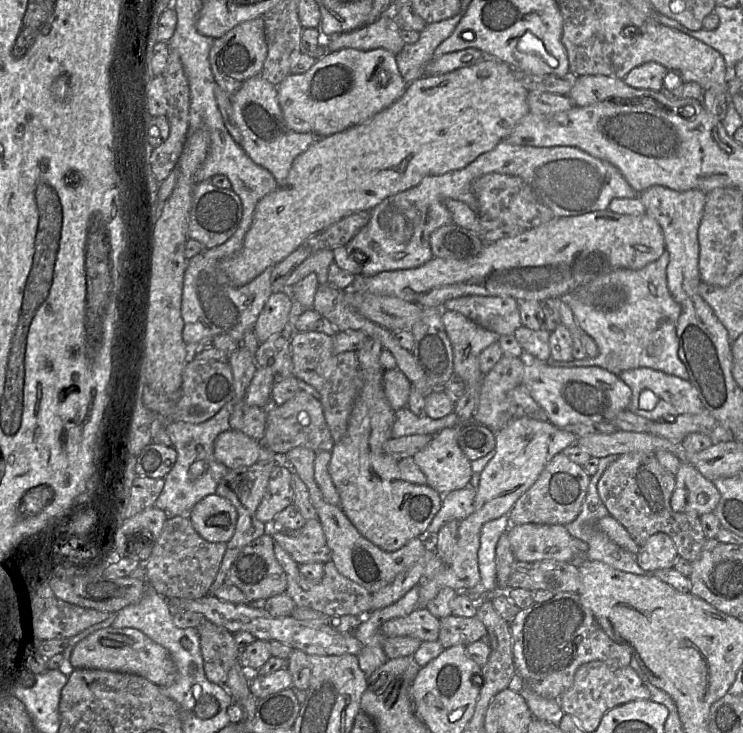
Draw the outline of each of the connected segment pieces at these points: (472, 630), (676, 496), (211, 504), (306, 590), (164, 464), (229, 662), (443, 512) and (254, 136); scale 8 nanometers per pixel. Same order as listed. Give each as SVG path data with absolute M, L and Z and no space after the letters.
M450 615L440 619L437 641L445 649L455 645L467 646L481 640L487 643L487 629L476 616L467 618Z
M681 463L675 477L675 489L670 499L673 511L699 518L714 512L720 500L720 493L712 481L688 463Z
M214 493L201 499L188 517L203 539L227 543L235 532L238 515L230 501Z
M274 543L274 554L287 577L285 592L293 599L296 607L308 607L329 616L365 616L370 611L371 593L343 576L333 562L324 564L324 575L321 580L310 581L300 574L298 563L277 543Z
M150 443L136 458L135 471L138 476L164 479L176 462L177 452L173 446Z
M204 620L197 631L207 679L215 684L224 685L232 666L239 661L240 651L233 634L224 627Z
M471 486L442 495L441 508L434 516L427 531L438 534L441 527L451 521L461 521L473 512L475 489Z
M260 75L244 81L232 95L232 109L235 124L241 132L241 147L258 165L267 169L281 185L296 159L318 137L312 133L298 133L290 130L283 119L278 101L277 86Z

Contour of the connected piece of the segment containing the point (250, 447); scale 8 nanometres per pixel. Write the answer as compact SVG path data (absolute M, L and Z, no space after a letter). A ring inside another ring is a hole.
M233 429L223 431L217 436L214 442L214 455L228 469L251 466L258 461L270 461L292 469L285 454L275 453L261 441Z

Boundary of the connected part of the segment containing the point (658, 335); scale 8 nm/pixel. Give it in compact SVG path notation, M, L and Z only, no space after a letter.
M665 250L660 258L642 269L615 269L561 296L560 299L569 305L573 311L581 329L596 342L598 354L593 358L586 357L569 362L549 359L547 363L553 367L567 368L596 366L618 376L629 369L647 367L688 380L687 368L678 356L679 340L676 326L681 313L681 306L674 300L667 286L666 269L669 257L669 253Z

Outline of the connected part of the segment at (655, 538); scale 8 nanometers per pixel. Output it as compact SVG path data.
M665 533L652 535L636 554L636 563L647 573L673 568L678 557L673 540Z

